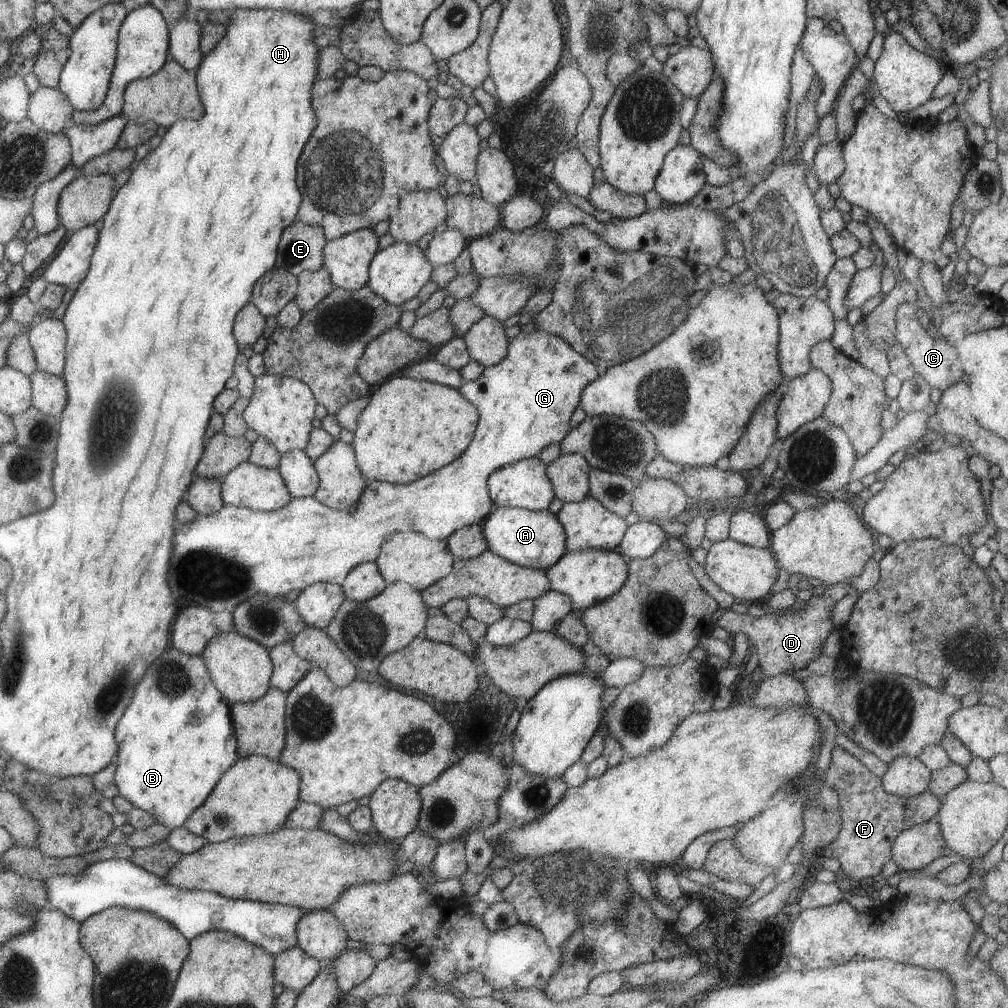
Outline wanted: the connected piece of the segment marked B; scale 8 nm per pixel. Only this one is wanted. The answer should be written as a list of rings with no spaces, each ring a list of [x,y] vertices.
[[[173,647],[166,648],[163,656],[159,656],[159,660],[155,658],[145,676],[135,684],[133,698],[118,720],[114,728],[114,739],[118,744],[114,783],[118,794],[171,830],[181,827],[189,813],[203,804],[216,780],[239,757],[230,705],[215,688],[200,655],[183,654]]]

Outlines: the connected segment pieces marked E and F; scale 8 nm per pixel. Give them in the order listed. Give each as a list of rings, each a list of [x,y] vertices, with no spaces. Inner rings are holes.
[[[294,221],[283,230],[274,268],[283,268],[297,277],[301,272],[316,272],[323,267],[323,246],[326,239],[321,226]]]
[[[836,746],[831,750],[829,768],[823,777],[825,784],[833,788],[838,796],[841,827],[837,838],[823,846],[820,855],[836,859],[847,881],[880,876],[881,867],[891,860],[891,846],[895,838],[903,830],[934,820],[941,806],[927,790],[909,798],[887,794],[880,778],[871,775],[855,756]],[[845,775],[850,777],[850,782],[841,780]]]

